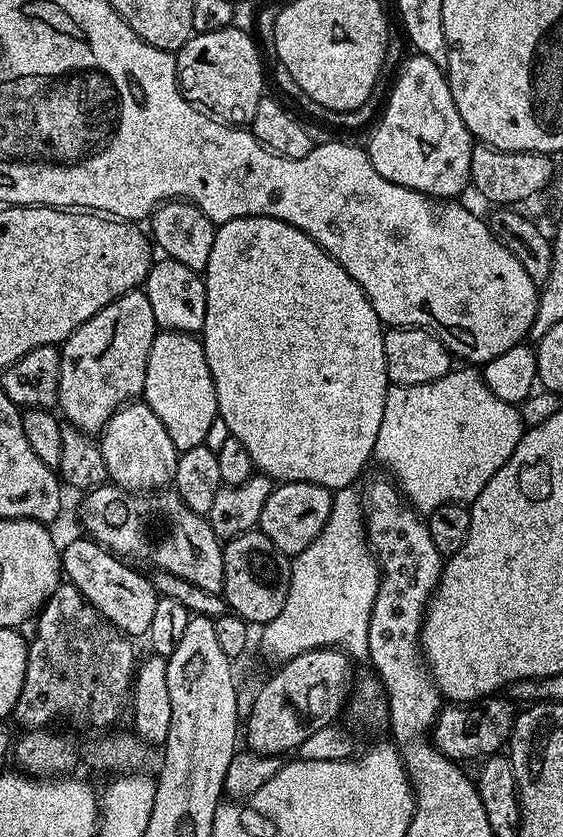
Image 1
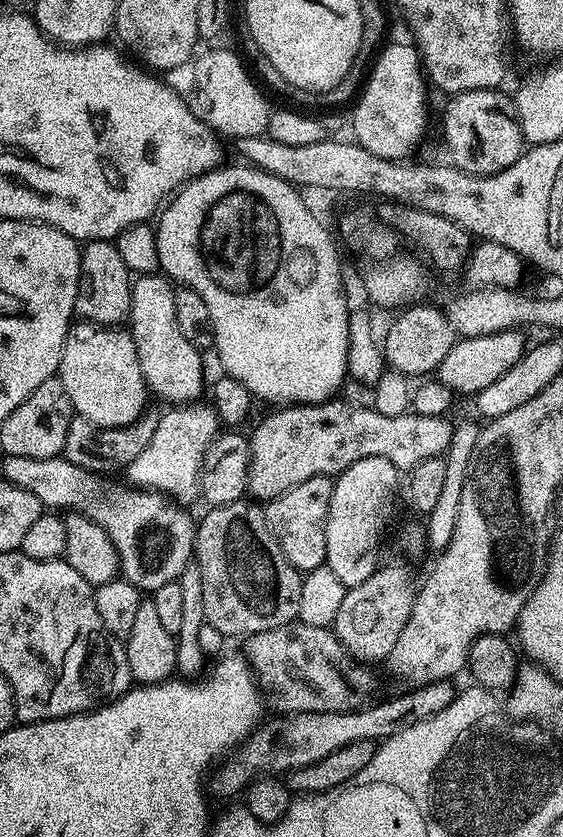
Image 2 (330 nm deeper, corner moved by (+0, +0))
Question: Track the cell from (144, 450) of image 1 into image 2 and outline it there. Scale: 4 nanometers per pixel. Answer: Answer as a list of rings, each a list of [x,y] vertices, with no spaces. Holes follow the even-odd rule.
[[[73,323],[62,346],[62,362],[58,378],[62,386],[66,386],[66,394],[70,394],[73,413],[94,422],[99,428],[130,426],[149,407],[150,393],[147,382],[142,378],[142,366],[138,362],[138,350],[134,346],[134,338],[131,331],[120,326]]]

